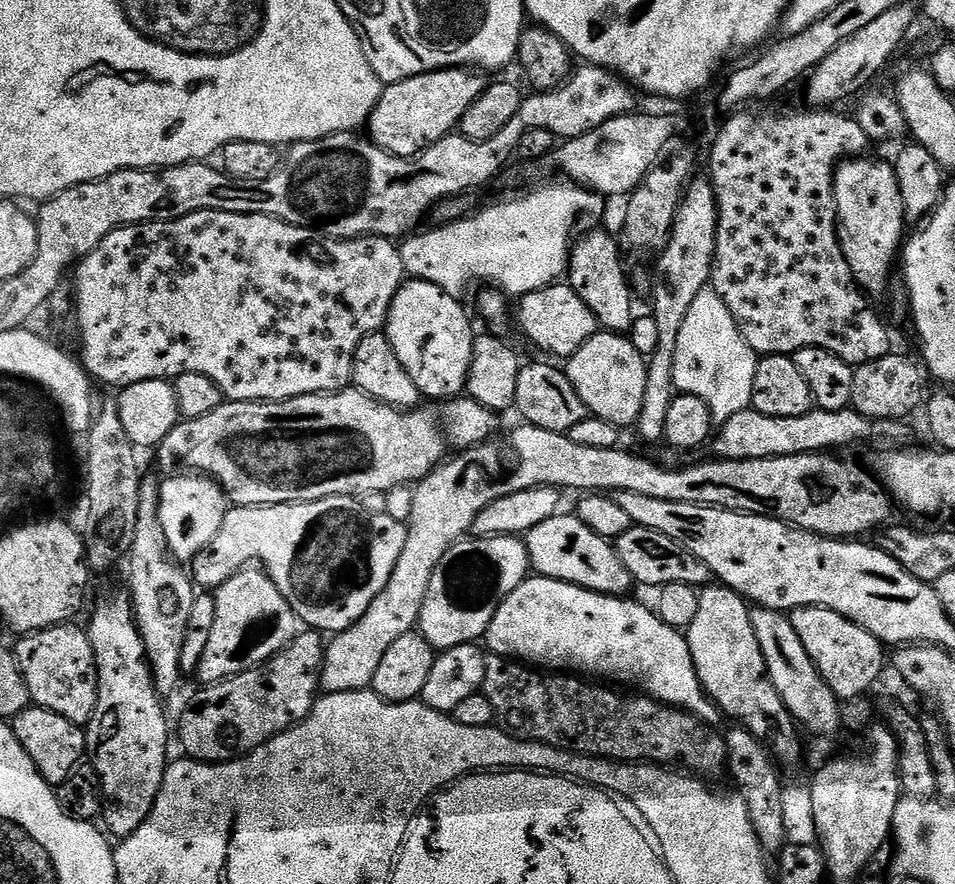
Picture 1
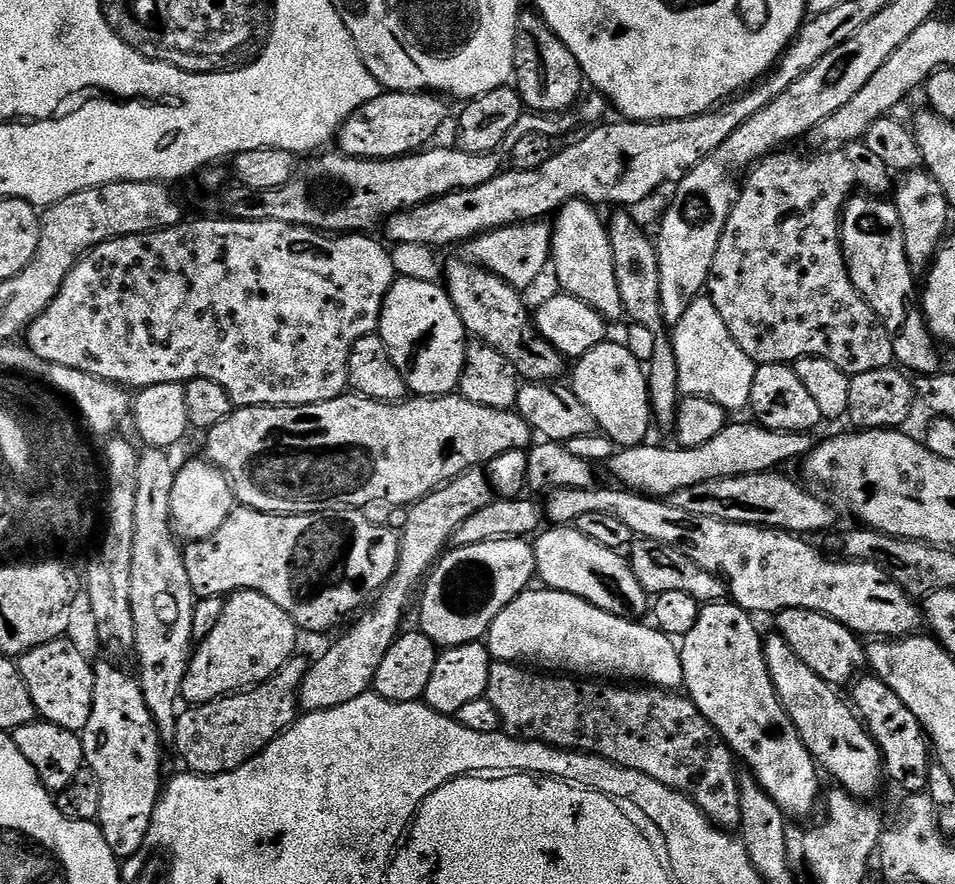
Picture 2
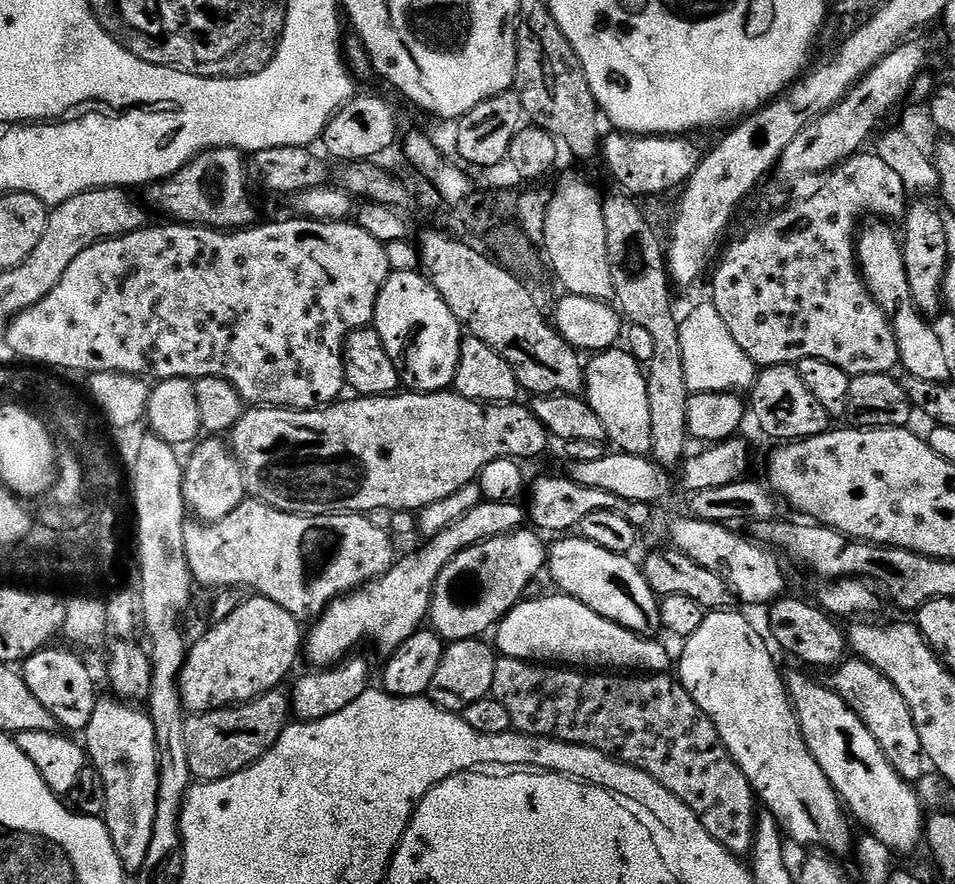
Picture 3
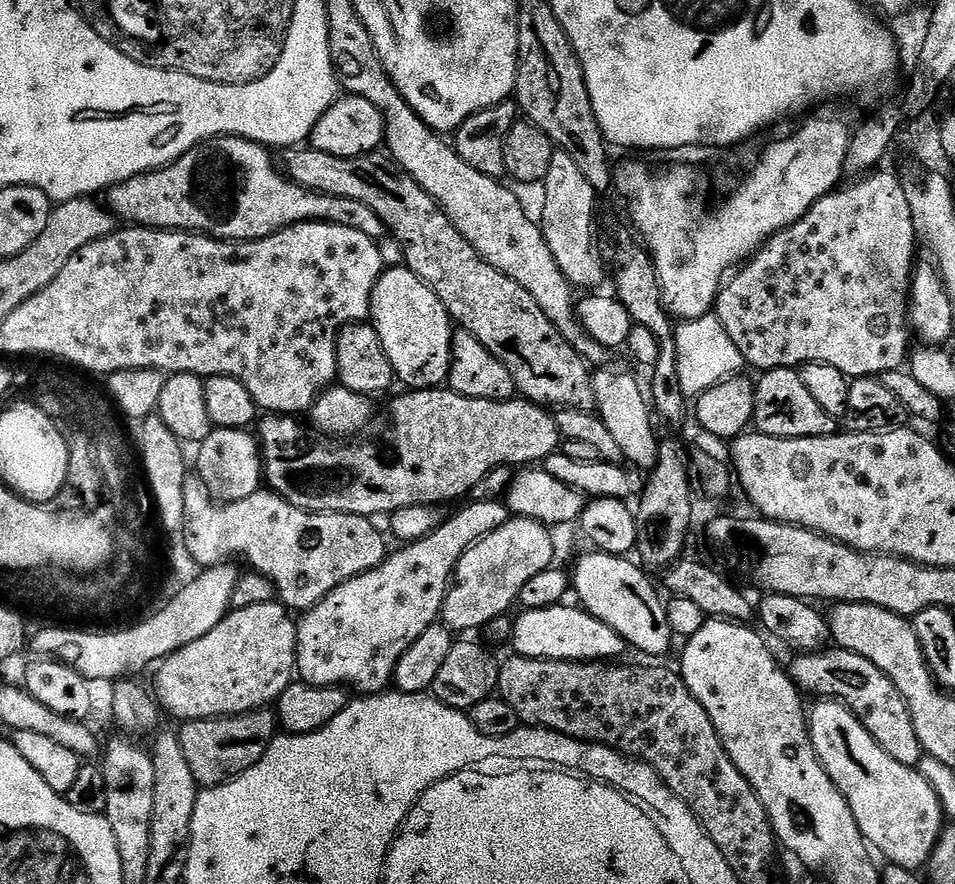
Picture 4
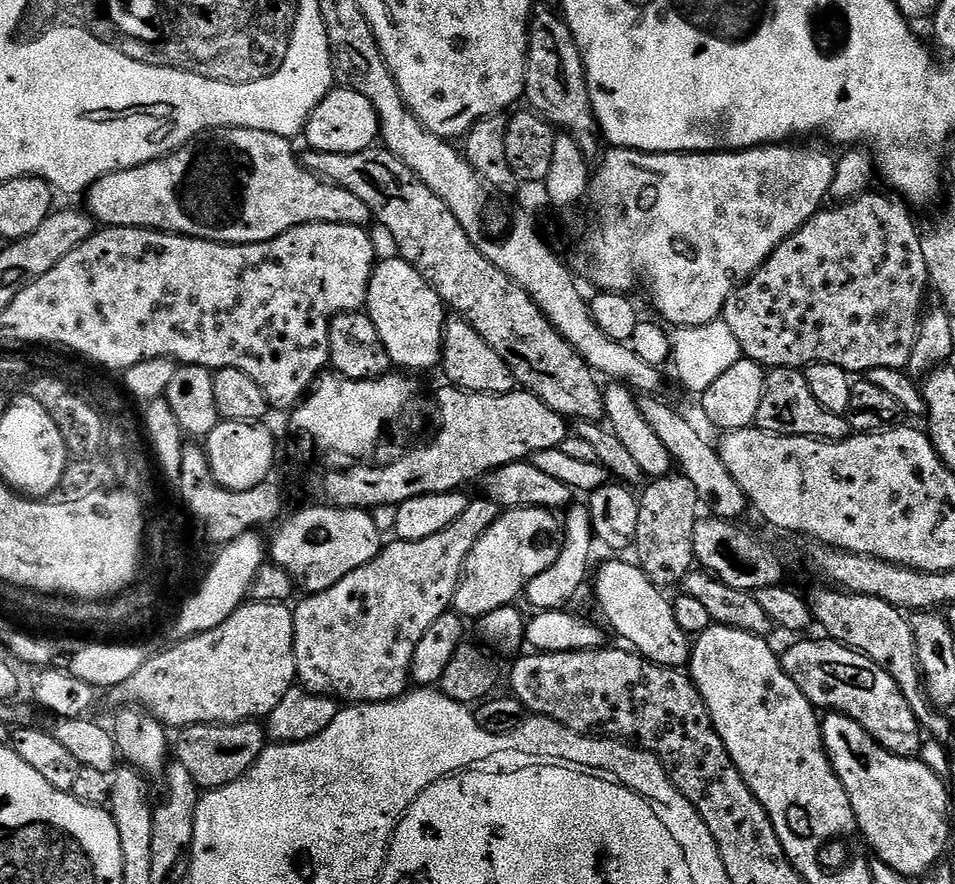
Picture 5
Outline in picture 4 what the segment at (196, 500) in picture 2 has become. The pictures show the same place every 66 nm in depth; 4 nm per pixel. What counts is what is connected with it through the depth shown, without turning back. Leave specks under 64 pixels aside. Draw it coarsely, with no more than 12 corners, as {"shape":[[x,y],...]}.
{"shape":[[213,428],[194,472],[229,504],[261,491],[251,431]]}

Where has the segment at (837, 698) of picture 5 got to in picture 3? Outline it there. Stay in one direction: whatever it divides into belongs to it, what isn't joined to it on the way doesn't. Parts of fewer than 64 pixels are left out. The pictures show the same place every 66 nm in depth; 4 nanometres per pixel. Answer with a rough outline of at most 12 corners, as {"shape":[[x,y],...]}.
{"shape":[[859,658],[837,664],[832,691],[874,734],[904,780],[926,773],[906,698]]}

